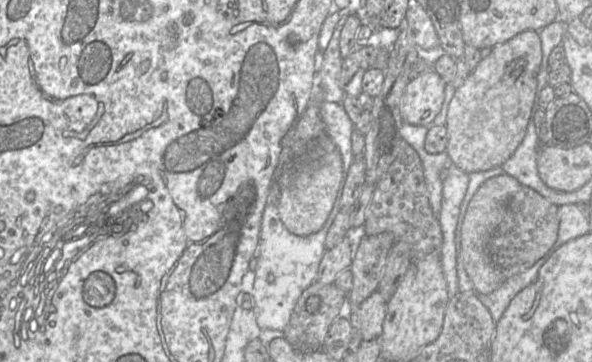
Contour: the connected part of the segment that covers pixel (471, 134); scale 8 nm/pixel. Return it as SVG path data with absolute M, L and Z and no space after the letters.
M526 30L491 48L464 84L455 89L445 124L448 135L445 152L453 165L471 174L499 167L513 155L532 117L541 61L540 35Z

